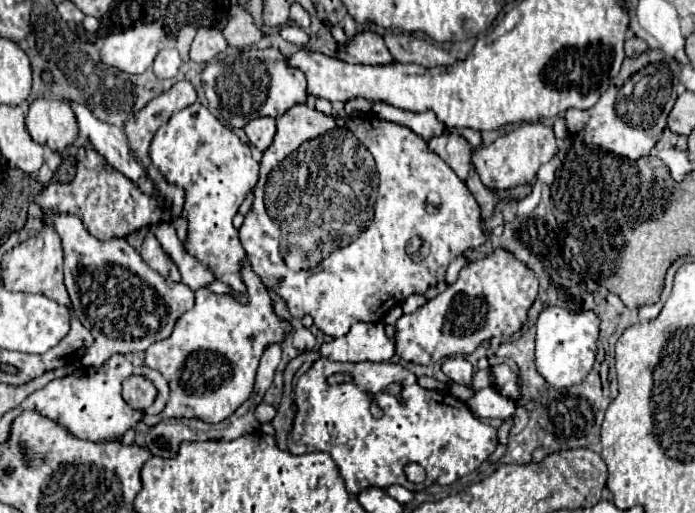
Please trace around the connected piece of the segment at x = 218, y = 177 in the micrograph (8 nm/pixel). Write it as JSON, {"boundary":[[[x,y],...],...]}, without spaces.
{"boundary":[[[192,103],[174,113],[168,125],[160,127],[150,145],[150,159],[168,179],[186,193],[184,213],[188,215],[186,249],[212,269],[218,281],[230,285],[236,293],[246,293],[240,279],[240,261],[244,249],[238,231],[232,225],[240,203],[258,181],[258,163],[250,155],[250,147],[240,141],[226,125],[222,125],[202,103]]]}

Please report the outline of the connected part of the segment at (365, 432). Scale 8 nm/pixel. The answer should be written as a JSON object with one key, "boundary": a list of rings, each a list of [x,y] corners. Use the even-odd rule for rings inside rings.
{"boundary":[[[318,359],[296,383],[296,405],[298,413],[294,419],[294,427],[288,435],[288,449],[294,455],[304,455],[312,451],[328,451],[332,459],[336,461],[340,475],[346,483],[348,493],[358,495],[364,487],[390,487],[390,485],[402,485],[410,491],[422,491],[424,487],[430,487],[432,483],[438,485],[450,485],[456,479],[472,473],[482,461],[486,461],[492,451],[498,445],[498,431],[490,425],[484,425],[480,419],[476,419],[466,403],[460,399],[452,399],[446,391],[428,391],[422,389],[416,383],[416,375],[408,369],[404,369],[398,363],[382,361],[382,363],[334,363],[328,359]],[[332,375],[350,375],[352,381],[330,385],[328,379]],[[390,383],[404,385],[404,405],[398,403],[396,397],[388,395],[384,389]],[[372,403],[376,403],[382,411],[382,417],[374,417],[370,413]],[[406,463],[418,463],[426,469],[426,481],[420,485],[414,485],[406,479],[402,467]]]}

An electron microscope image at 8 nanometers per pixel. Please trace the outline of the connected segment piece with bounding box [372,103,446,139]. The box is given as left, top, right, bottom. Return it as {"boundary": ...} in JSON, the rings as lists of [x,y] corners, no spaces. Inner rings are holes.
{"boundary":[[[374,103],[372,105],[372,111],[376,117],[384,119],[384,121],[392,121],[392,123],[398,123],[398,125],[404,125],[408,129],[412,129],[416,135],[428,139],[430,135],[442,135],[446,131],[446,125],[440,123],[432,111],[426,111],[426,113],[412,113],[412,111],[400,111],[398,107],[388,107],[386,103]]]}

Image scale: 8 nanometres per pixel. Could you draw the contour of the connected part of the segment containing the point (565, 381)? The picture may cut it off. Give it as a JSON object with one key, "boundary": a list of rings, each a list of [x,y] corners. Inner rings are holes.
{"boundary":[[[552,305],[544,307],[536,321],[536,371],[554,389],[568,389],[582,383],[594,367],[598,351],[600,319],[594,311],[568,311]]]}

